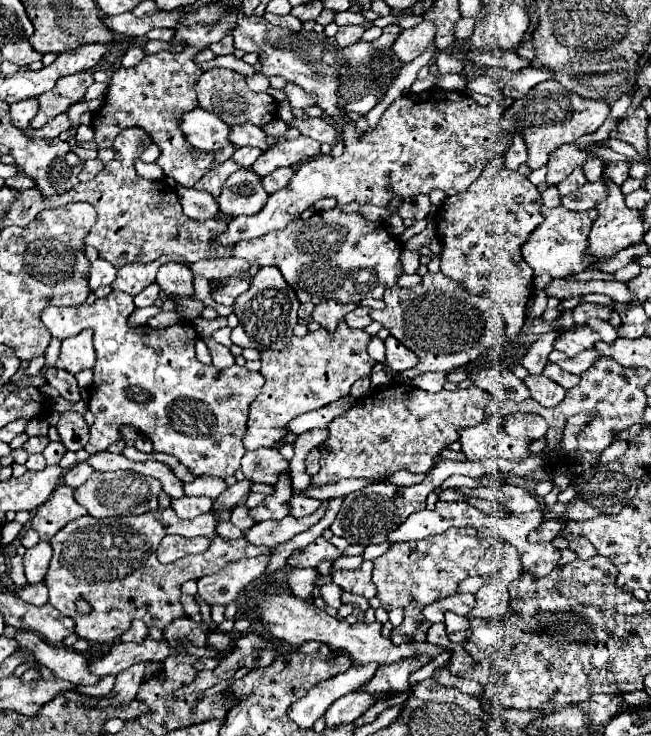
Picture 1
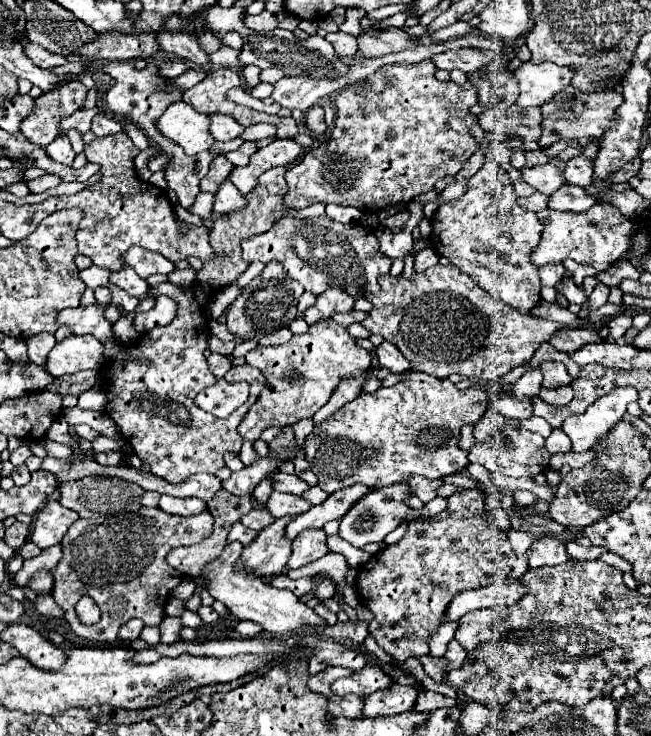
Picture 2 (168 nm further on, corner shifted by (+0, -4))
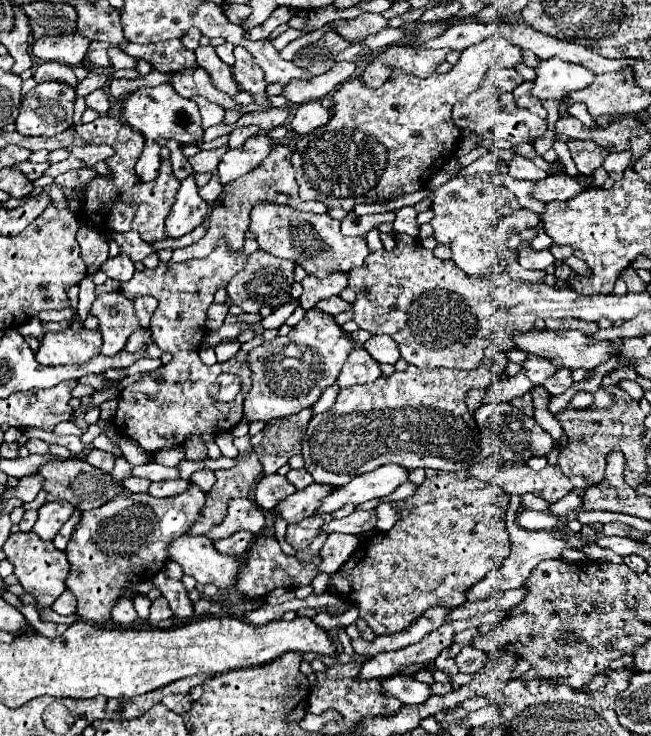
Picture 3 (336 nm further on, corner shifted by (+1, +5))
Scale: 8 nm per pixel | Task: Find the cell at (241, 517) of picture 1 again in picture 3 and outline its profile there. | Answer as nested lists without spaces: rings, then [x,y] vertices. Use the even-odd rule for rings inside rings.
[[[239,531],[239,533],[235,533],[235,535],[227,537],[227,539],[215,541],[213,545],[215,545],[215,549],[219,549],[219,553],[227,553],[227,555],[241,557],[247,551],[247,547],[249,547],[251,541],[253,541],[253,535],[251,533]]]

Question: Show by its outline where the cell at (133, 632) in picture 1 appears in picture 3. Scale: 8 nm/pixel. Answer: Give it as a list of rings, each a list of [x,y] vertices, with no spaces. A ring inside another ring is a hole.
[[[119,597],[115,609],[111,609],[111,619],[117,625],[133,625],[137,621],[137,613],[133,609],[131,597]]]

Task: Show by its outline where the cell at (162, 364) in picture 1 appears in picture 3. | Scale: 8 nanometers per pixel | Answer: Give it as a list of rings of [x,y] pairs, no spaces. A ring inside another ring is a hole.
[[[219,241],[217,249],[211,251],[203,259],[189,259],[185,263],[175,263],[175,261],[167,261],[165,263],[165,261],[159,261],[157,269],[143,269],[139,273],[135,273],[135,277],[131,281],[121,283],[119,291],[130,300],[134,300],[136,296],[146,294],[157,299],[159,302],[157,311],[155,311],[155,315],[151,319],[151,339],[155,341],[155,345],[161,351],[169,351],[173,355],[171,363],[167,363],[167,365],[163,365],[163,367],[159,367],[155,371],[145,373],[139,381],[135,381],[133,385],[129,385],[129,387],[125,387],[121,391],[117,413],[113,417],[115,429],[123,437],[129,437],[129,439],[137,441],[145,451],[155,453],[155,451],[165,449],[165,447],[179,447],[179,445],[183,445],[183,441],[189,435],[199,435],[203,441],[209,441],[219,431],[229,431],[229,429],[233,429],[243,419],[243,399],[245,399],[245,395],[251,389],[251,377],[249,377],[251,373],[247,369],[247,353],[239,351],[235,357],[231,357],[225,363],[205,365],[199,359],[199,347],[201,347],[201,341],[203,341],[203,335],[205,335],[207,309],[213,303],[215,291],[221,289],[221,287],[227,287],[231,277],[235,273],[239,273],[245,263],[247,263],[247,255],[245,255],[243,249],[241,251],[233,251],[233,249],[229,249],[229,245],[225,241]],[[221,373],[235,373],[241,379],[241,391],[229,403],[217,403],[211,397],[211,393],[209,393],[209,385],[215,383],[215,379]]]

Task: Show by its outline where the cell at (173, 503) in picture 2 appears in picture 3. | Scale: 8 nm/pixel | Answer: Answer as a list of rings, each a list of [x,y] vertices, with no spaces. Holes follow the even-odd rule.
[[[167,479],[167,481],[155,481],[149,485],[149,495],[153,497],[173,497],[173,495],[179,495],[187,489],[187,481],[181,481],[181,479]]]

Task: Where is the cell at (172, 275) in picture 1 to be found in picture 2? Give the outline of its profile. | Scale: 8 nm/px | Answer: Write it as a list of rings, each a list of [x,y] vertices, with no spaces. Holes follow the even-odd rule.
[[[132,246],[122,258],[128,266],[132,266],[136,270],[136,274],[140,278],[148,278],[152,274],[170,274],[176,270],[176,266],[162,254],[144,250],[140,246]]]

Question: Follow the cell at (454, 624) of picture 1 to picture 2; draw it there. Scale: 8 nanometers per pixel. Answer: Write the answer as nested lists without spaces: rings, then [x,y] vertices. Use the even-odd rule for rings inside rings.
[[[452,640],[450,644],[448,644],[448,652],[444,654],[444,658],[448,660],[448,668],[446,670],[454,670],[454,668],[460,668],[462,666],[462,662],[464,662],[464,658],[466,658],[466,648],[458,642],[458,640]]]

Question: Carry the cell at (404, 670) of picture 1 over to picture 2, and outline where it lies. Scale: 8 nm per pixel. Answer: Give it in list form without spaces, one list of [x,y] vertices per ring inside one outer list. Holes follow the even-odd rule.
[[[464,490],[462,494],[454,494],[448,498],[450,516],[448,520],[434,522],[410,522],[408,532],[404,538],[386,550],[374,554],[366,564],[358,568],[356,578],[356,590],[360,600],[366,600],[364,606],[374,614],[374,620],[370,622],[370,632],[376,638],[378,646],[384,648],[384,652],[392,658],[394,666],[400,668],[408,658],[426,656],[430,652],[428,642],[442,624],[442,614],[448,606],[448,602],[462,590],[468,588],[480,588],[494,580],[504,580],[506,574],[512,570],[516,562],[516,554],[508,542],[506,532],[492,528],[484,518],[484,500],[486,496],[478,490]]]

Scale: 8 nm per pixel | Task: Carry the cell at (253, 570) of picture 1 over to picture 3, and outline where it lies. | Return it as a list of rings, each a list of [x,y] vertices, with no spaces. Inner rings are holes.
[[[311,483],[309,487],[279,501],[277,511],[285,517],[287,523],[297,523],[305,517],[315,515],[315,509],[323,503],[323,497],[327,497],[327,493],[331,493],[331,491],[335,491],[335,487]]]

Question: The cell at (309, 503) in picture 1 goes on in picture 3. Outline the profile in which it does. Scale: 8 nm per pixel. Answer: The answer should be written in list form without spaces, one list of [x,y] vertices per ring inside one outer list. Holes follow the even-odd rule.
[[[273,473],[273,475],[263,475],[259,479],[259,483],[253,489],[253,501],[265,509],[271,511],[277,507],[277,503],[289,495],[293,495],[297,489],[281,475]]]

